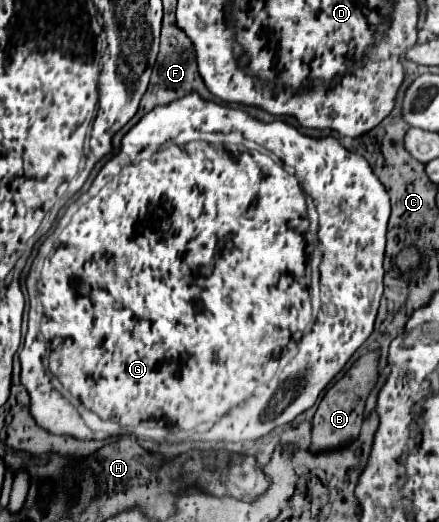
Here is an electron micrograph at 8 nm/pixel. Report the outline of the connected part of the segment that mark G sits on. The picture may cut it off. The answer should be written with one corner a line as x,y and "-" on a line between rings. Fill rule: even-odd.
188,93
186,97
172,101
170,105
154,107
122,137
122,147
119,152
102,167
87,193
79,194
78,198
65,208
57,224
60,233
56,233
54,235
56,241
52,241
54,247
46,255
42,255
40,261
36,259
27,277
27,282
30,283
28,293
32,297
30,319
28,319
26,341
18,357
22,363
20,383
30,395
30,415
34,417
36,425
46,429
48,433
70,435
78,437
80,441
106,439
112,435
134,435
138,439
150,439
156,443
182,443
182,441
238,443
238,441
256,441
268,435
272,429
290,423
292,419
296,419
300,413
304,413
316,403
322,389
340,373
340,369
346,365
352,353
368,339
368,335
374,329
374,319
384,287
382,261
384,261
388,219
390,219
390,195
380,183
380,179
374,175
370,163
362,155
342,147
340,141
334,137
302,135
294,125
286,121
262,123
250,117
242,109
232,109
214,101
204,101
202,97
198,97
198,93
-
236,133
250,140
244,137
235,138
-
214,145
224,145
229,153
212,151
214,155
210,155
210,151
206,149
208,147
212,149
-
263,147
272,151
274,159
268,153
255,151
-
284,165
294,167
298,179
292,173
288,173
-
304,189
314,199
320,215
318,239
322,249
322,263
320,263
322,307
316,323
312,325
312,333
306,333
306,329
312,323
312,307
308,293
310,277
306,277
306,267
308,267
308,247
314,245
314,235
310,233
310,221
306,217
-
292,339
298,339
300,351
288,365
282,366
280,359
286,353
286,347

